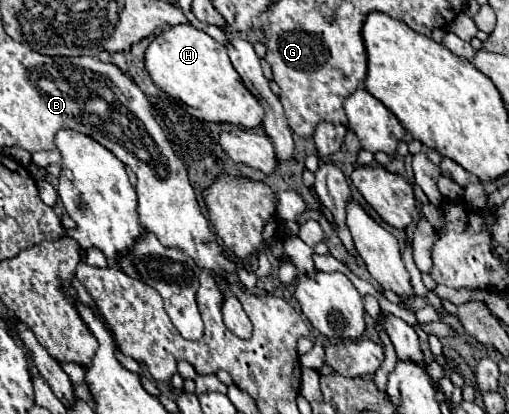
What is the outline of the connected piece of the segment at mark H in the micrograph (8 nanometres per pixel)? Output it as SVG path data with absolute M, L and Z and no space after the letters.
M177 25L177 27L163 31L159 37L155 37L145 51L145 65L147 65L147 71L149 71L151 79L155 81L155 85L159 89L163 89L167 95L181 99L189 107L189 113L201 121L231 123L231 125L241 125L245 129L259 127L263 121L263 107L249 93L249 89L241 83L239 73L235 71L235 67L231 65L231 61L227 57L227 49L219 41L209 37L205 31L195 29L193 25Z

